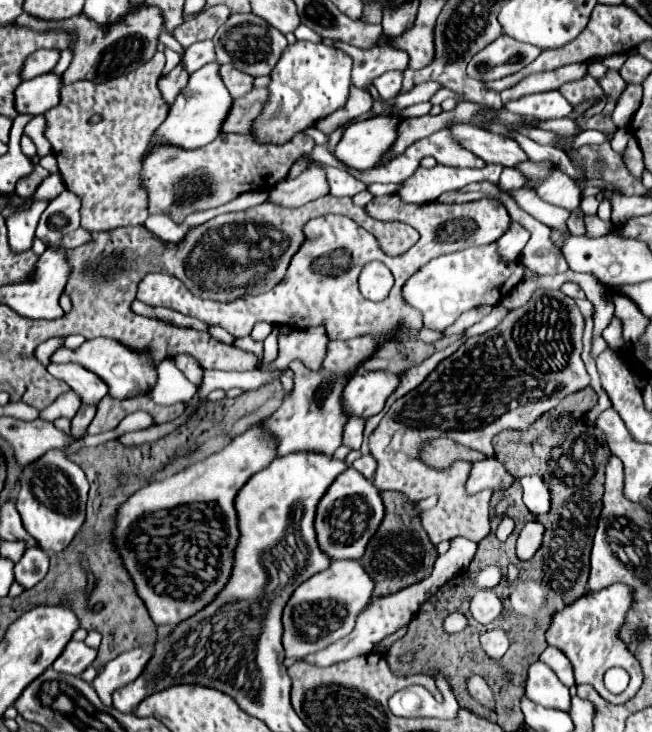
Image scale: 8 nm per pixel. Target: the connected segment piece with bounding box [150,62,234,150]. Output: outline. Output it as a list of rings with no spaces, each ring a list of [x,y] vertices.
[[[210,62],[190,74],[188,86],[178,94],[176,102],[170,108],[168,118],[162,122],[162,126],[152,136],[150,146],[154,146],[156,142],[174,142],[176,146],[184,146],[186,150],[200,148],[200,146],[212,142],[220,134],[234,100],[228,94],[226,86],[218,74],[218,68],[220,68],[218,62]]]

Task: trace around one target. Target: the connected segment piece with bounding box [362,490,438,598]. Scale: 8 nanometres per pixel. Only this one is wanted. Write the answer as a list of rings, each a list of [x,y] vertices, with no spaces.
[[[390,490],[382,492],[382,502],[386,508],[384,520],[380,522],[376,534],[370,538],[362,556],[362,566],[374,580],[372,596],[376,598],[390,596],[404,586],[412,586],[416,582],[426,580],[434,566],[434,560],[438,558],[434,544],[430,544],[426,532],[420,526],[412,526],[412,522],[418,520],[418,514],[414,512],[414,506],[404,498],[404,494]]]

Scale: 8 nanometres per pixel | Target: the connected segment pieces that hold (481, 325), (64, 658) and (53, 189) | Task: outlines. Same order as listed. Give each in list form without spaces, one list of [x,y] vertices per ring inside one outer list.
[[[494,306],[490,314],[465,331],[465,337],[470,337],[474,334],[484,334],[487,331],[493,330],[507,314],[508,311],[496,311],[496,306]]]
[[[70,640],[66,644],[66,648],[62,650],[62,654],[56,658],[56,662],[52,664],[52,668],[56,672],[62,672],[62,674],[74,674],[74,676],[80,676],[96,658],[96,650],[86,646],[84,642],[76,642],[76,640]]]
[[[50,174],[40,186],[38,186],[38,190],[36,190],[36,198],[48,198],[48,200],[52,200],[52,198],[56,198],[58,194],[60,194],[60,190],[64,190],[64,180],[60,178],[60,174]]]

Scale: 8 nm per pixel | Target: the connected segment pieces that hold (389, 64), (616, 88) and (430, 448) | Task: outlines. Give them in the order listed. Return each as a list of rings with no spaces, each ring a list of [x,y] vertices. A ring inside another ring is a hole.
[[[338,42],[336,46],[352,56],[354,60],[352,82],[354,86],[360,86],[360,88],[368,88],[372,84],[372,78],[384,72],[390,72],[390,70],[404,72],[408,68],[408,54],[404,54],[404,50],[394,46],[358,48],[344,42]]]
[[[608,68],[608,72],[606,72],[602,78],[598,78],[598,84],[600,84],[600,88],[610,96],[610,100],[608,100],[606,108],[604,108],[604,112],[606,112],[606,114],[610,114],[610,112],[614,110],[614,104],[616,104],[618,94],[624,90],[626,82],[624,82],[624,80],[622,80],[622,76],[618,74],[618,70]]]
[[[436,438],[436,440],[428,440],[428,444],[422,448],[420,460],[428,466],[434,466],[436,470],[444,470],[450,468],[450,464],[454,464],[456,460],[482,460],[484,456],[480,452],[468,450],[452,440],[444,440],[444,438]]]

